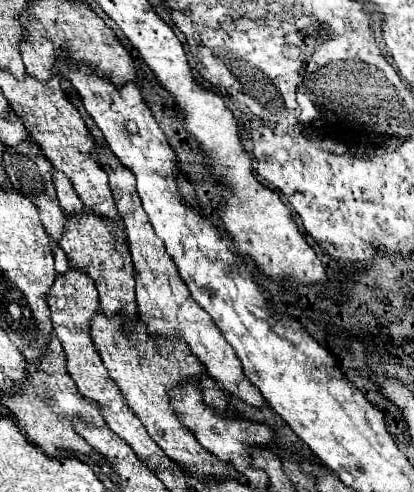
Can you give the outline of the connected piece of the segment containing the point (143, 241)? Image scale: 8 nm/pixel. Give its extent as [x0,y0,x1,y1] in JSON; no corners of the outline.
[95,146,265,408]

